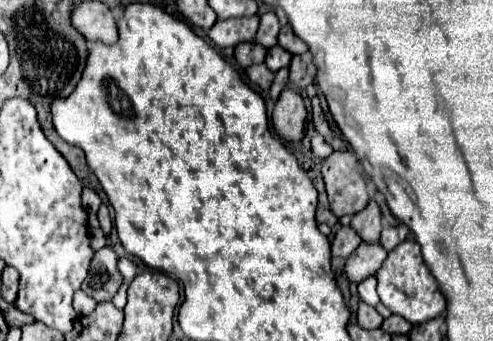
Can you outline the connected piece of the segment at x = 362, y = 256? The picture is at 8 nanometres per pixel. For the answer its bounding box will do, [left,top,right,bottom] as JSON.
[345,241,387,283]

